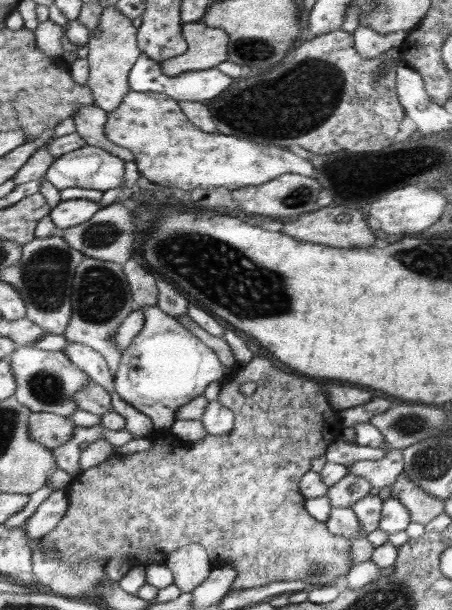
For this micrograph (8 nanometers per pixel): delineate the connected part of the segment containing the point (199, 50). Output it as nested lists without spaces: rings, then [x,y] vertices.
[[[201,21],[182,22],[182,37],[188,42],[188,49],[182,55],[160,62],[162,73],[168,77],[176,77],[187,71],[215,68],[219,63],[231,57],[228,54],[229,35],[222,29],[208,27]]]

